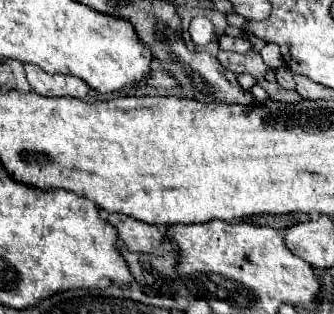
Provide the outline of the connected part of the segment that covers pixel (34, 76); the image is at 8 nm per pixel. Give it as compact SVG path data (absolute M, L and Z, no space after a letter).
M22 63L26 69L26 79L28 83L36 89L38 95L44 97L78 97L84 99L90 91L90 87L76 79L76 77L68 77L68 75L50 75L38 67L34 67L32 63Z

